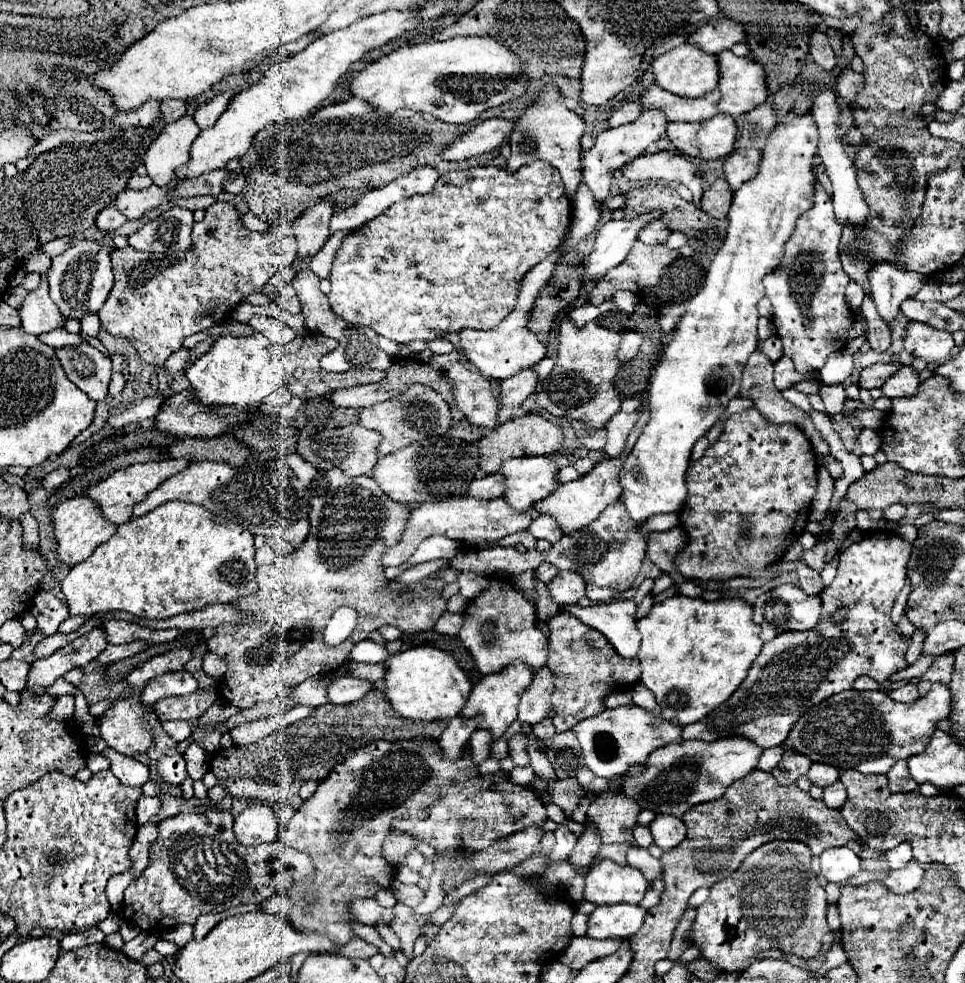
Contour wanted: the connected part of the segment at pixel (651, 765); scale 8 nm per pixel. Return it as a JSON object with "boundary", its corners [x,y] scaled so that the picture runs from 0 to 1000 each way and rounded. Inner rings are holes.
{"boundary":[[[749,751],[747,755],[702,755],[687,759],[685,763],[679,763],[670,775],[668,783],[660,789],[644,789],[644,806],[650,812],[656,812],[664,824],[675,824],[679,828],[695,828],[699,832],[708,832],[708,828],[714,824],[714,820],[726,818],[726,816],[737,816],[743,814],[751,808],[753,800],[768,789],[776,787],[778,783],[784,781],[784,773],[791,767],[791,763],[784,763],[780,755],[772,755],[770,751]]]}

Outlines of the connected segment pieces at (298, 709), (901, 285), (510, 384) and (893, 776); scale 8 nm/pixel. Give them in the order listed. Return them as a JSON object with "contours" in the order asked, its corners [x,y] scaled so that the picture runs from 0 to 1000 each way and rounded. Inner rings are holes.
{"contours":[[[[307,718],[295,726],[295,732],[298,738],[303,738],[308,733],[320,729],[325,723],[325,720],[318,718]]],[[[905,267],[901,289],[911,321],[923,330],[932,319],[934,307],[948,301],[959,289],[959,283],[954,283],[954,279],[932,275],[923,267]]],[[[544,374],[540,378],[536,378],[534,383],[527,383],[519,389],[519,401],[517,401],[517,409],[519,409],[519,421],[517,421],[517,431],[525,429],[530,425],[530,417],[534,413],[538,413],[548,401],[554,399],[559,383],[554,380],[552,374]]],[[[938,773],[930,775],[925,779],[925,783],[921,783],[919,793],[921,793],[921,804],[923,806],[946,806],[946,804],[952,804],[952,798],[946,796],[946,791],[942,791],[942,783],[938,783]]]]}

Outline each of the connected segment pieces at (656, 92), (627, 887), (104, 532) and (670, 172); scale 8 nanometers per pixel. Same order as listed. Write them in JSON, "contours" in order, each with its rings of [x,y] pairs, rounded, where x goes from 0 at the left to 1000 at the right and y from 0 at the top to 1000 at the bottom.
{"contours":[[[[679,85],[666,98],[666,110],[681,108],[681,110],[689,112],[689,116],[695,124],[702,124],[702,122],[731,124],[743,116],[745,100],[747,100],[745,92],[733,94],[724,100],[710,100],[710,98],[695,96],[695,94],[691,94]]],[[[621,875],[610,883],[606,891],[604,916],[617,922],[633,920],[662,920],[668,911],[673,897],[654,881],[641,881],[635,875]]],[[[78,505],[78,507],[72,507],[67,511],[61,511],[55,517],[53,525],[55,525],[55,535],[57,535],[61,570],[67,574],[74,574],[74,576],[90,570],[103,553],[111,551],[121,541],[121,533],[111,529],[107,525],[103,513],[98,509],[94,509],[92,505]]],[[[685,153],[679,157],[668,157],[658,161],[656,165],[648,167],[646,179],[652,185],[662,185],[662,183],[697,183],[704,187],[710,187],[716,191],[720,203],[726,201],[728,197],[728,175],[724,175],[708,157],[704,155],[693,155]]]]}

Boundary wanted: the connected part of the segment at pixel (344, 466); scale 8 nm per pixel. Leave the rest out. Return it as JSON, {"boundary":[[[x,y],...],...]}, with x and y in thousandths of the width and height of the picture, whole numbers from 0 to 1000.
{"boundary":[[[374,431],[358,433],[358,435],[345,435],[345,437],[333,437],[326,444],[312,448],[308,454],[308,462],[312,462],[318,470],[326,472],[331,478],[339,478],[341,474],[353,476],[362,484],[376,484],[387,482],[391,472],[391,454],[395,450],[395,442],[382,435],[376,435]]]}

